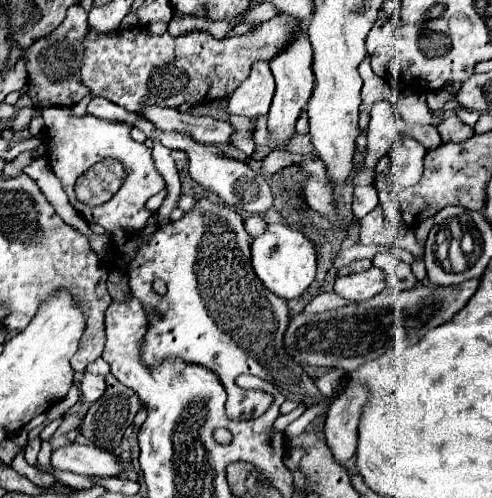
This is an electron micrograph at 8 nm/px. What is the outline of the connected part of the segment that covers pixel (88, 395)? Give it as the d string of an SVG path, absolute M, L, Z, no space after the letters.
M85 372L79 382L79 390L81 390L81 398L91 404L91 402L99 400L99 396L105 392L105 378Z

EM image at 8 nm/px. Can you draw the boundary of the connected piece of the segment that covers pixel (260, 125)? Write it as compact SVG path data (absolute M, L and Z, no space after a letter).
M265 116L257 118L257 130L255 130L255 144L257 144L257 146L267 146L267 118L265 118Z

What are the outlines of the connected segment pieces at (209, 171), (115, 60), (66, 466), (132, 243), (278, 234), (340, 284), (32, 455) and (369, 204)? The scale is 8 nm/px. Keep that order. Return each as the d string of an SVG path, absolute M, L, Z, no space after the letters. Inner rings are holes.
M155 128L151 138L161 142L169 150L185 152L187 158L189 158L189 174L191 174L191 178L199 186L203 186L207 192L217 194L225 204L229 204L229 206L233 206L237 210L249 212L249 214L259 214L259 212L265 212L267 208L273 206L273 192L271 192L271 186L269 186L267 178L261 172L251 170L245 162L223 158L223 152L217 146L199 144L187 132L177 132L177 130L163 132L163 130Z
M279 14L243 36L223 40L217 40L203 30L173 38L169 32L155 36L147 26L119 28L111 34L99 34L89 28L83 40L85 60L81 66L81 82L89 88L93 98L107 98L129 112L139 112L149 104L179 108L187 102L195 108L229 96L247 78L255 60L269 62L275 58L299 30L301 20L289 14Z
M69 444L51 454L51 464L55 470L69 470L81 476L117 478L121 474L121 460L113 452L99 450L95 446Z
M47 108L41 112L41 116L47 124L47 136L51 136L51 142L53 142L51 152L47 152L47 162L49 162L51 170L57 174L57 178L61 180L71 206L85 218L87 224L95 222L105 228L105 232L109 234L109 238L113 242L113 252L109 258L111 266L115 266L119 270L127 270L135 258L139 246L149 236L153 236L163 224L155 212L149 212L145 208L145 202L165 188L163 176L153 166L151 150L145 144L139 144L129 136L129 132L133 128L131 122L101 120L91 114L73 116L71 108ZM105 158L113 158L113 160L121 162L127 178L125 178L123 186L119 188L119 192L113 194L113 198L109 202L105 202L97 208L89 208L75 198L73 186L75 186L75 180L85 170L89 170L91 166L95 166L97 162L101 162Z
M287 224L267 226L263 236L253 238L251 254L253 254L255 274L271 292L275 292L283 300L299 298L315 280L315 270L317 270L315 244L301 230L293 226L287 226Z
M373 266L367 272L337 278L333 292L351 302L365 302L383 292L383 288L385 288L385 272Z
M35 438L35 440L31 440L31 442L27 444L27 448L25 448L25 460L27 460L27 464L35 466L35 462L37 462L37 454L39 454L39 448L41 448L41 440L39 440L39 438Z
M374 185L355 186L355 194L353 194L353 214L355 214L357 220L361 220L365 214L369 214L378 204L378 192Z

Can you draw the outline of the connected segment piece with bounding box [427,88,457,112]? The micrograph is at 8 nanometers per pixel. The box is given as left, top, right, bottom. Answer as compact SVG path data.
M439 90L439 92L429 92L427 94L427 106L433 110L433 112L437 112L437 110L441 110L453 96L455 96L457 92L449 92L449 90Z

